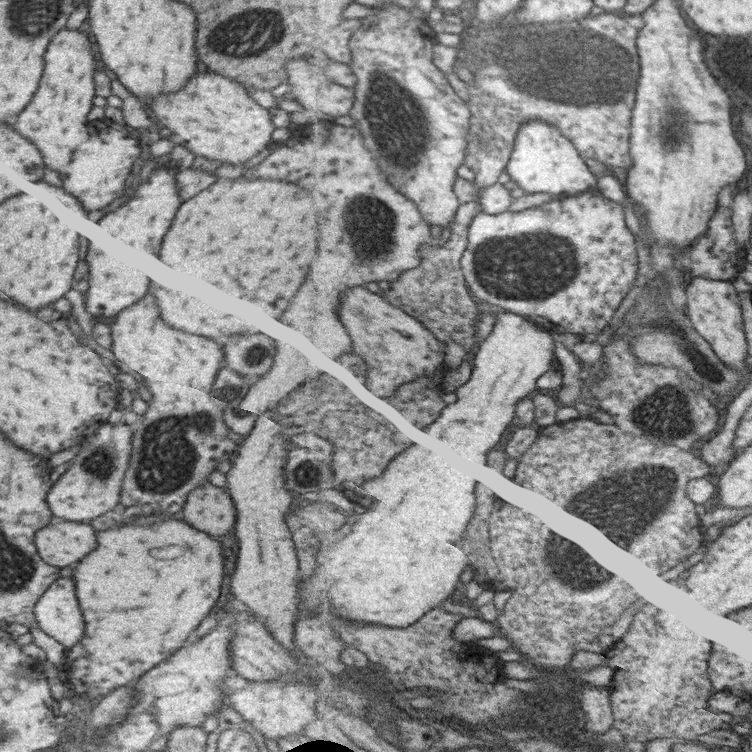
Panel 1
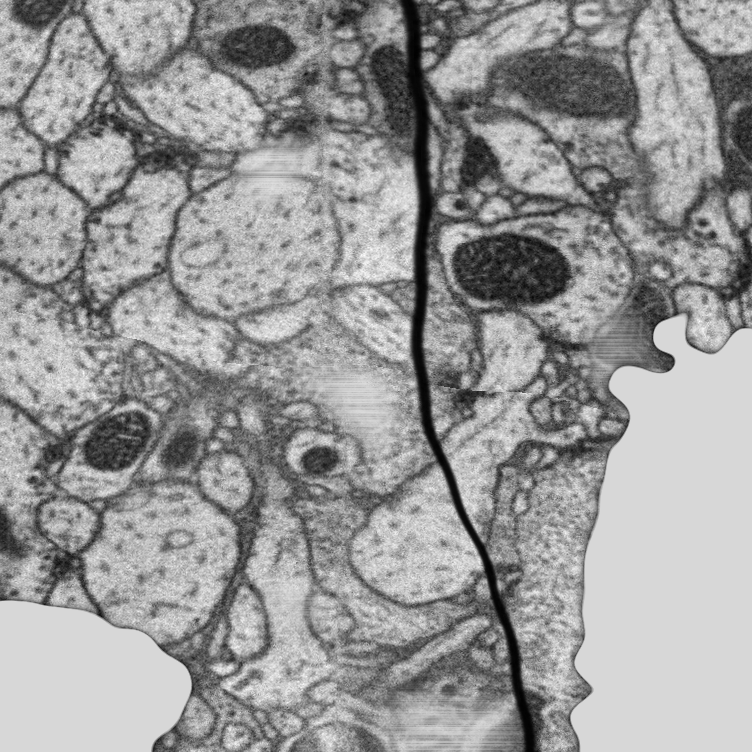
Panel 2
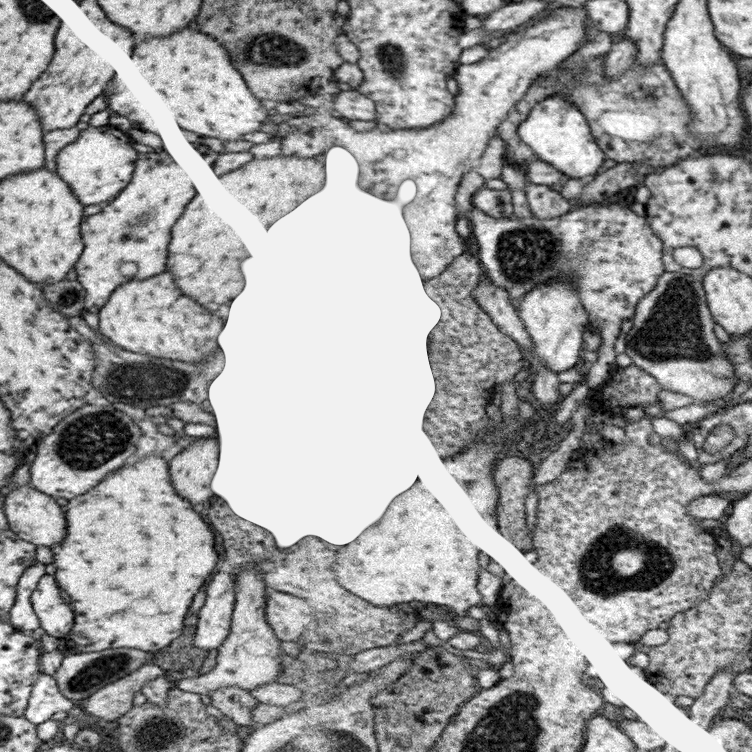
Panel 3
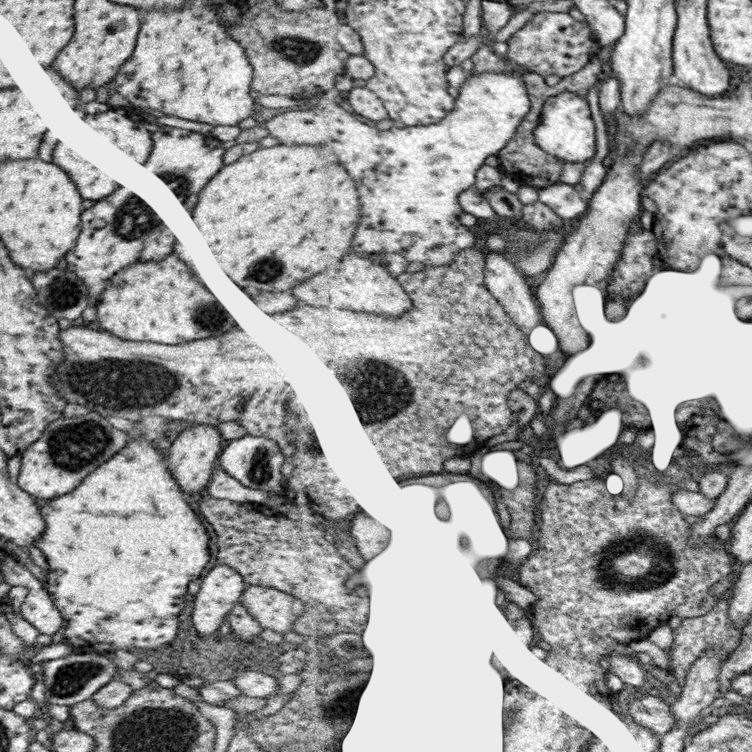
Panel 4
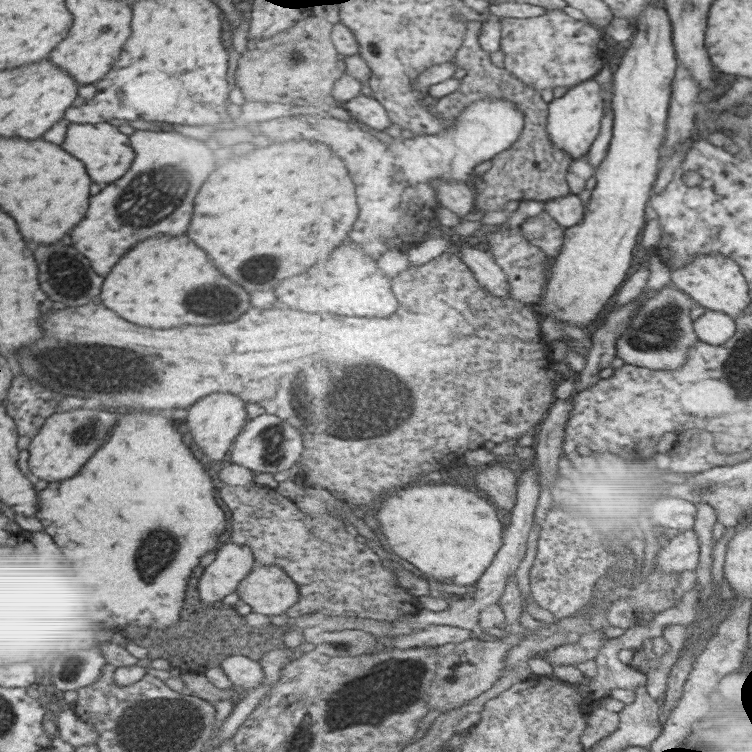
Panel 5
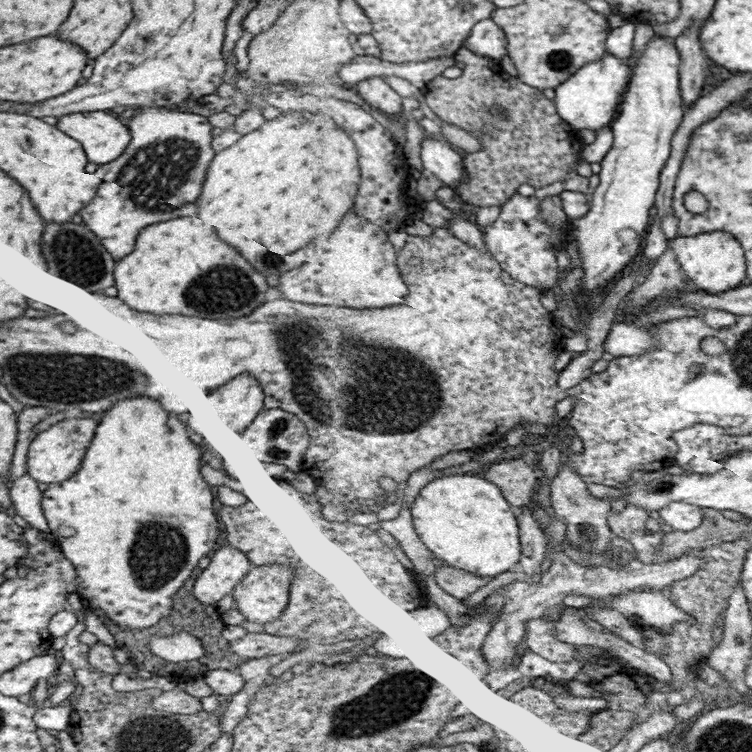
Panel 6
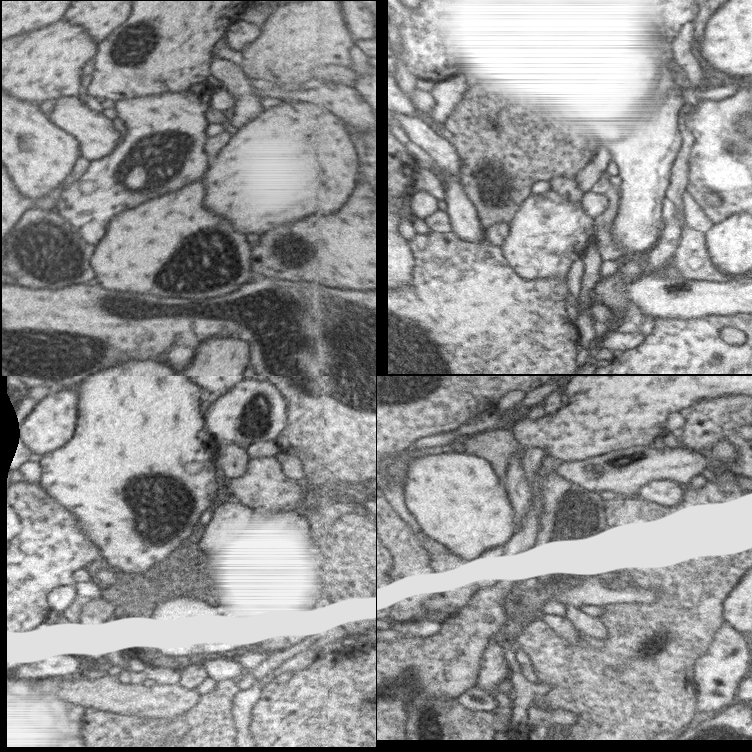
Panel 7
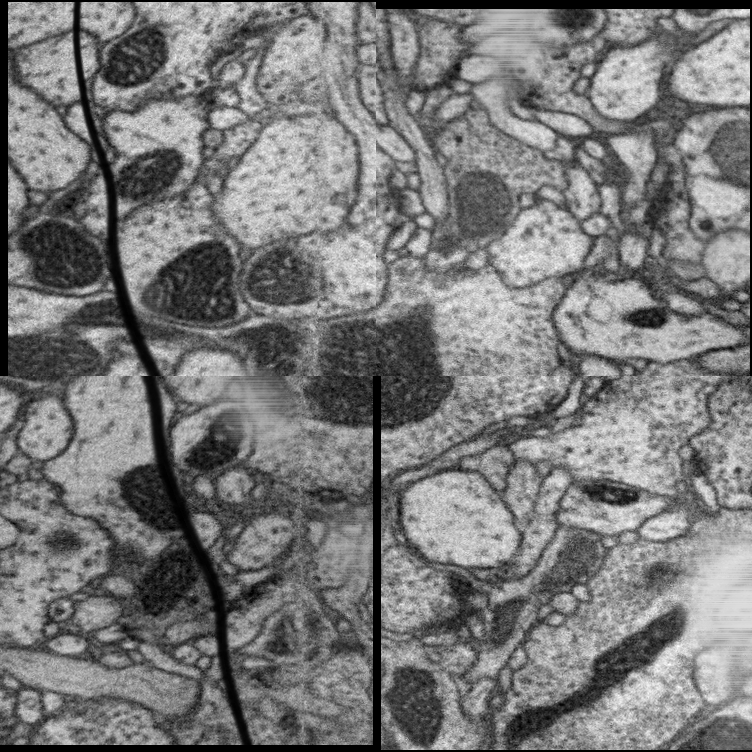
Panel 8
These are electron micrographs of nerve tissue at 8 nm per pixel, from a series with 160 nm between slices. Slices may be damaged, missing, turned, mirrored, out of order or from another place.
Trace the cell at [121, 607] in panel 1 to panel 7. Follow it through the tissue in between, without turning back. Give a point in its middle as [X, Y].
[138, 472]

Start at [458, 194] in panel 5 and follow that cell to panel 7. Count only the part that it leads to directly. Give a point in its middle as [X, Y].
[448, 159]

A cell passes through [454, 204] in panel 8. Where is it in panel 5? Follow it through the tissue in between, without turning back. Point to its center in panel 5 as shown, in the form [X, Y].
[534, 169]

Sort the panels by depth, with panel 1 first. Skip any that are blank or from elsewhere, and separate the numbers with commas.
1, 2, 3, 4, 5, 6, 7, 8

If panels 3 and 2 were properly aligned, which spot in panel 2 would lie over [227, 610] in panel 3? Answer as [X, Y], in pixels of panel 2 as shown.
[255, 603]

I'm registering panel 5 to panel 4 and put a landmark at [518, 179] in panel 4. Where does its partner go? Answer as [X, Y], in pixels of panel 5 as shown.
[509, 187]

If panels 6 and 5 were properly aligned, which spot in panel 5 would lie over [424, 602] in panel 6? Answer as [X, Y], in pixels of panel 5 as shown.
[408, 607]

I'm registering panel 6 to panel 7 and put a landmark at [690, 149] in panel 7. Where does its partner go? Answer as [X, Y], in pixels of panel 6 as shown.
[681, 154]

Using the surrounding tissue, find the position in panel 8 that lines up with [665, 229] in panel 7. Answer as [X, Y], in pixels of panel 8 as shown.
[648, 257]

